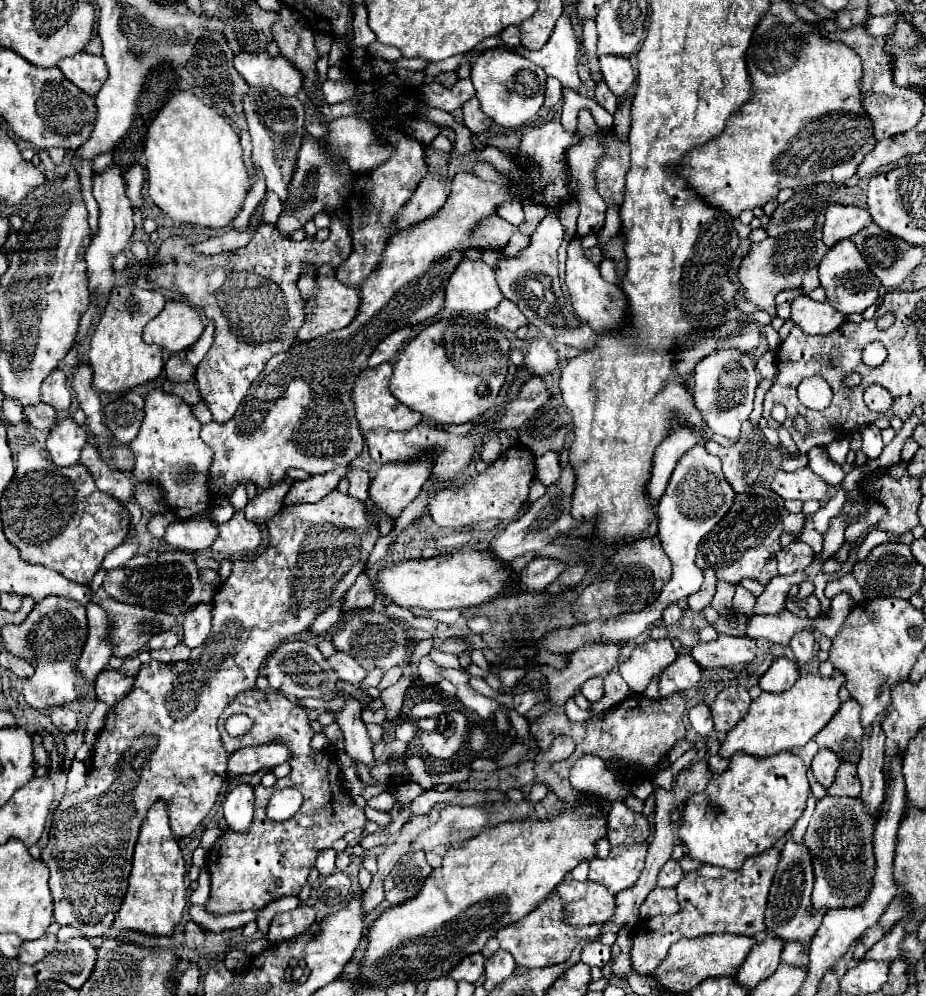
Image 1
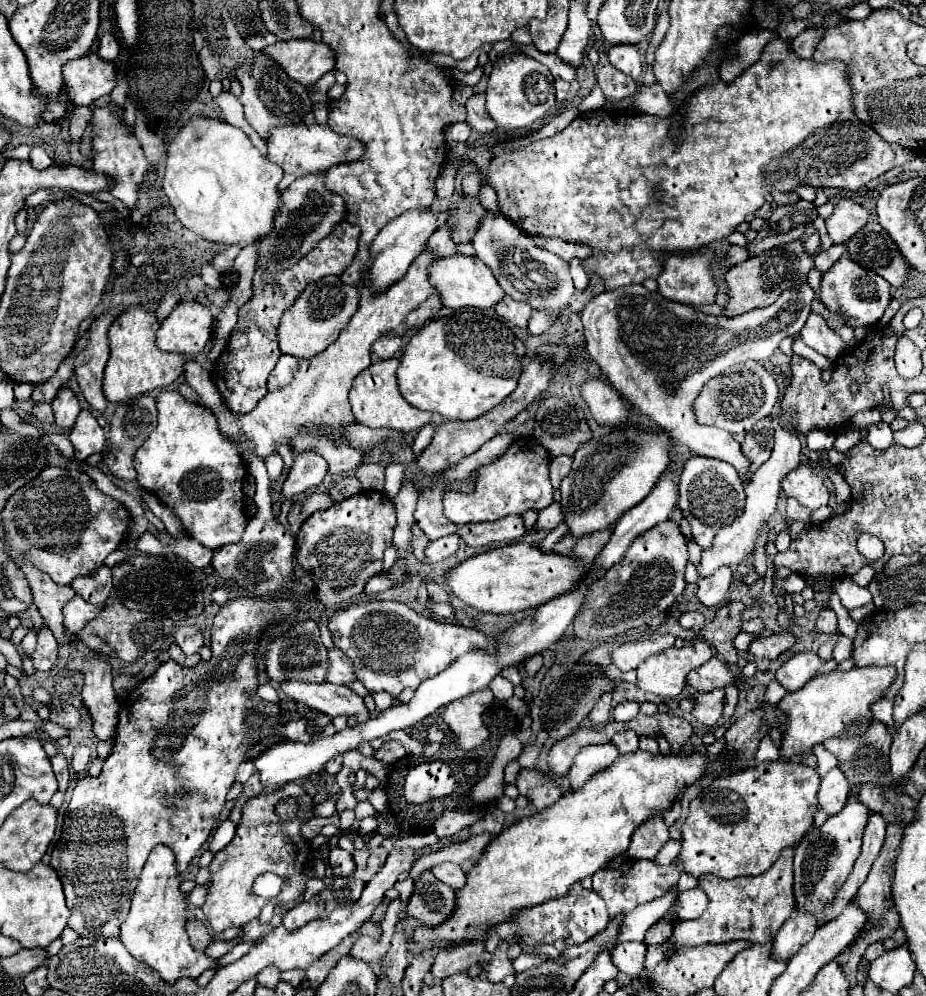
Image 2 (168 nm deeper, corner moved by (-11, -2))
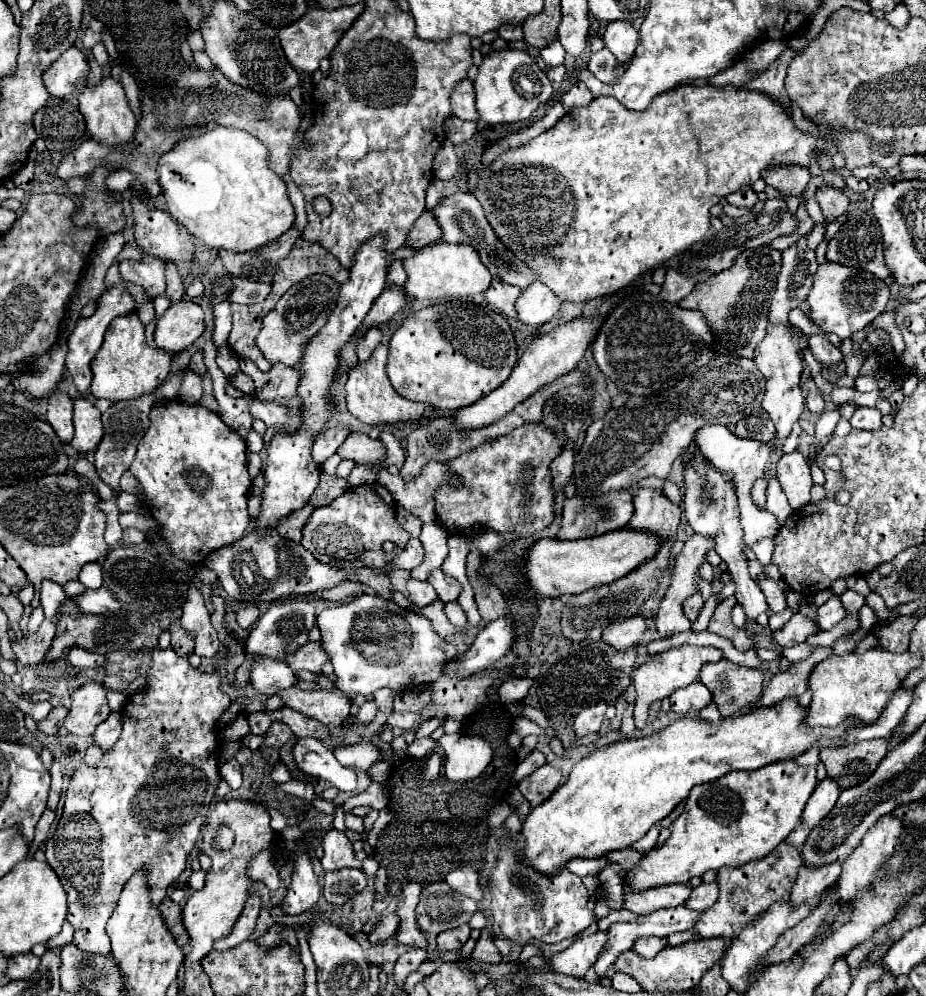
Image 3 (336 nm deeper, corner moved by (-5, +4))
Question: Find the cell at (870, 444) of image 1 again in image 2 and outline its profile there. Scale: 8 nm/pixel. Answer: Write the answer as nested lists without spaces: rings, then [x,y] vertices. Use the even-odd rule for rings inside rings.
[[[876,424],[876,426],[870,426],[868,428],[868,438],[866,438],[870,444],[872,444],[872,448],[876,448],[876,450],[888,450],[892,444],[894,444],[894,440],[892,440],[892,430],[890,430],[890,426],[888,424]]]

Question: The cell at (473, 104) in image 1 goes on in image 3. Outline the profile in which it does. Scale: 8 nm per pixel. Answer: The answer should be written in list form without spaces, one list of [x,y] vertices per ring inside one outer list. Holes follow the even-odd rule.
[[[462,80],[450,94],[452,114],[460,120],[478,120],[478,112],[474,108],[474,84],[472,80]]]

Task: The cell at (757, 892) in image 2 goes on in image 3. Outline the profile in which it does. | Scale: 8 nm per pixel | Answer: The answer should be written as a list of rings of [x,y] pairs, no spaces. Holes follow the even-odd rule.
[[[782,842],[770,856],[764,856],[762,860],[752,860],[750,864],[744,864],[740,868],[722,868],[718,872],[718,886],[720,896],[712,908],[708,908],[700,918],[698,924],[694,924],[694,932],[700,938],[736,938],[756,916],[766,912],[770,904],[776,900],[788,900],[792,884],[798,876],[798,868],[802,866],[802,854],[798,848]]]

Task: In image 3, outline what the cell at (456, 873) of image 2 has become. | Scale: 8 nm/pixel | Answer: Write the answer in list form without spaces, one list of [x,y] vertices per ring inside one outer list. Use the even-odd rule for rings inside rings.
[[[460,866],[457,869],[451,870],[446,876],[446,882],[462,892],[464,896],[468,898],[474,898],[474,900],[482,900],[482,888],[480,888],[480,880],[478,880],[478,872],[470,866]]]

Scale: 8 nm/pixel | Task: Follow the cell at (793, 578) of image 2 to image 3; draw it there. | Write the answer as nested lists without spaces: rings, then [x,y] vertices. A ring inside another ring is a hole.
[[[774,474],[768,478],[766,496],[768,496],[768,500],[766,500],[766,510],[772,512],[772,514],[776,514],[778,520],[780,520],[780,524],[784,524],[784,522],[788,520],[788,516],[792,514],[792,508],[790,508],[788,500],[786,500],[786,494],[782,492],[780,482],[778,482],[778,478],[776,478]]]

